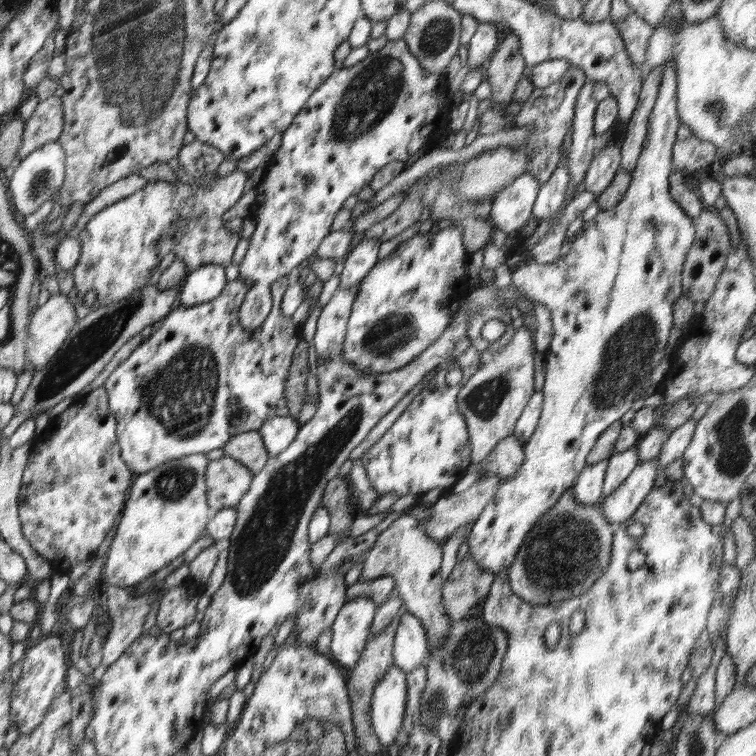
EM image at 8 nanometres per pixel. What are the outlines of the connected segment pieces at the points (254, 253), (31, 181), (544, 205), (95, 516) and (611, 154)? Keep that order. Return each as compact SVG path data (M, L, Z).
M401 39L396 41L389 41L384 48L374 52L368 52L366 59L358 62L358 64L342 67L338 66L334 69L334 72L309 96L306 104L300 113L294 118L294 121L283 132L281 145L277 152L273 153L272 158L267 162L268 170L265 172L264 178L256 185L255 200L258 203L258 208L253 212L256 220L256 228L249 238L248 250L242 263L239 265L239 278L244 279L249 286L246 291L246 296L239 308L239 323L243 329L255 329L260 326L267 319L273 307L273 298L271 295L271 284L275 283L279 278L287 275L294 276L296 273L296 267L301 262L307 260L316 250L318 245L322 242L325 236L328 236L330 232L330 226L336 213L342 208L345 200L348 200L350 196L354 196L364 188L364 186L370 184L373 176L381 168L384 168L385 164L390 164L393 160L401 160L406 162L410 156L416 154L420 148L426 145L428 136L434 132L430 128L430 124L438 118L438 96L434 96L436 88L440 88L440 75L436 73L429 73L425 71L421 66L416 56L413 56L408 49L407 43Z
M54 141L37 148L20 161L9 179L12 204L18 214L27 217L36 212L46 200L54 199L56 202L66 174L65 160L66 155L62 145Z
M558 164L552 176L539 188L539 193L531 210L531 216L544 219L554 214L564 204L569 177L566 175L564 164Z
M99 387L77 397L64 412L45 429L43 441L30 453L24 468L18 513L22 535L30 546L53 568L53 574L69 574L80 562L87 562L108 536L125 506L132 486L132 471L121 458L117 443L116 419L109 409L107 390Z
M606 144L605 147L592 158L589 164L587 173L583 178L585 190L594 192L596 196L598 196L600 192L604 192L604 189L608 188L612 179L620 170L620 163L620 147L614 144Z

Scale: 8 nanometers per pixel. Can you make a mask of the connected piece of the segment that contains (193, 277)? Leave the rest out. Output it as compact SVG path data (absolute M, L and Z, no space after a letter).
M205 264L187 273L179 295L177 306L196 306L210 302L218 296L227 285L225 266Z

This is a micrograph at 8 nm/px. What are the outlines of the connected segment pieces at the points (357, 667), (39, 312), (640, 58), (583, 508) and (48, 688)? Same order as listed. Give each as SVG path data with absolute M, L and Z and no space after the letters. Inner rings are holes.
M402 606L398 607L394 613L394 617L388 622L386 628L380 634L374 634L369 637L358 662L350 667L348 671L348 680L346 680L347 691L349 694L351 713L353 714L353 724L355 728L355 737L362 745L359 750L360 754L368 752L372 755L380 753L383 747L379 743L378 737L372 731L372 723L370 720L371 696L376 683L383 677L383 674L393 666L393 640L400 622L400 615L405 610Z
M59 292L37 306L29 322L27 357L35 370L44 368L62 350L63 344L78 322L71 297Z
M633 12L624 22L615 24L615 27L620 33L621 41L625 45L630 60L641 66L644 80L653 71L649 70L645 65L644 56L648 52L648 40L654 34L655 28L649 26L640 16L636 16Z
M568 488L555 502L555 505L536 522L536 526L524 537L514 562L509 566L507 575L512 593L526 602L538 605L558 604L562 600L584 595L604 574L610 564L614 527L602 516L601 502L581 505L574 498L573 488Z
M58 634L44 635L25 652L22 660L22 672L11 692L10 716L12 724L18 726L20 734L34 731L45 719L54 700L66 691L66 662L60 646Z

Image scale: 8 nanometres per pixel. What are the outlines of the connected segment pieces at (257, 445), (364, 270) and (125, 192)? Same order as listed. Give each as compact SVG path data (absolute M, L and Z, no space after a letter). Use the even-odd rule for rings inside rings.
M258 431L232 437L222 450L224 450L224 456L236 460L254 474L260 472L270 458Z
M377 238L363 239L348 254L344 260L344 268L340 274L340 289L353 288L358 285L363 278L378 263L378 253L381 240Z
M139 173L131 174L100 191L100 194L84 205L82 213L78 218L76 227L84 228L85 224L98 214L103 208L122 200L127 196L132 196L138 190L142 190L149 182L148 179L142 177Z

